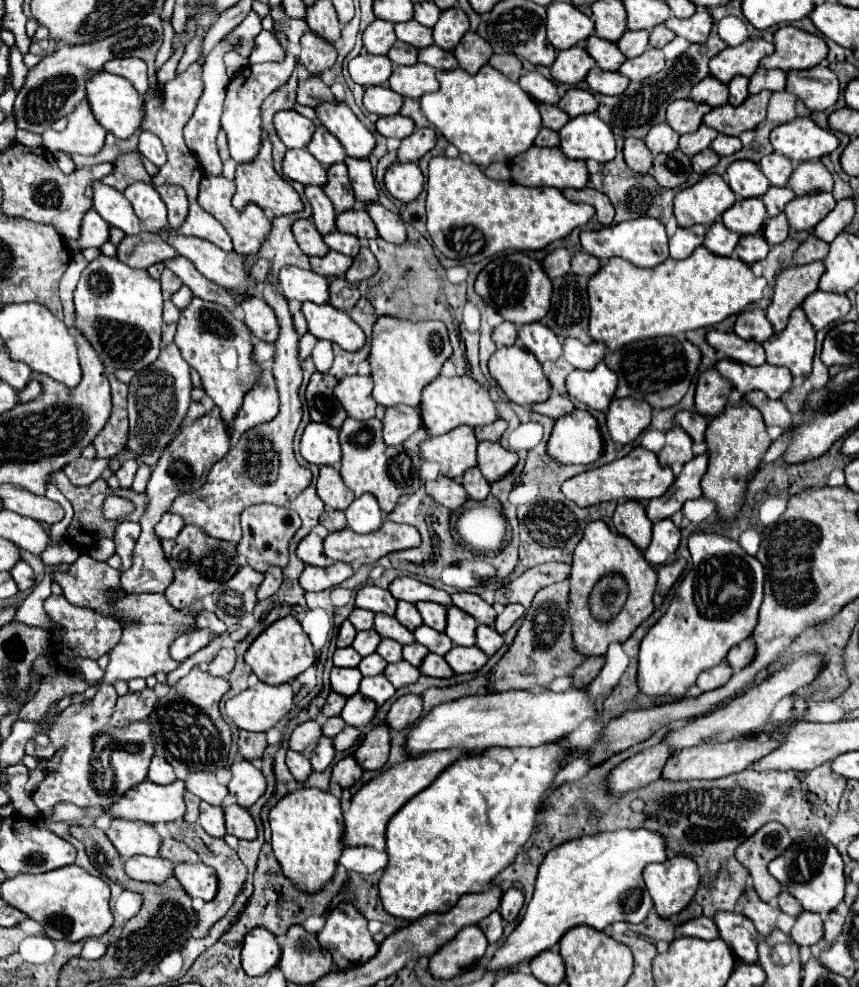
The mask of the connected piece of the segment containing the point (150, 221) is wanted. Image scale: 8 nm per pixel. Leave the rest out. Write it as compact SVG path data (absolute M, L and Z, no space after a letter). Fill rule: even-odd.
M134 182L124 190L124 196L130 200L136 216L142 220L144 230L158 232L168 226L166 204L162 202L156 188L148 182Z

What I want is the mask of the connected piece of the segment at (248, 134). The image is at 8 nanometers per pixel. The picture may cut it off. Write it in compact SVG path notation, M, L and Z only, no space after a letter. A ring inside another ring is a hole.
M274 30L274 34L276 34L276 38L280 40L280 44L286 52L284 60L250 64L244 70L240 70L228 84L228 92L226 92L226 100L224 100L224 112L222 112L222 130L226 132L226 138L228 138L230 156L238 164L250 162L256 156L256 152L260 148L260 106L270 92L280 88L290 78L290 74L296 66L296 56L288 50L286 34L282 30Z

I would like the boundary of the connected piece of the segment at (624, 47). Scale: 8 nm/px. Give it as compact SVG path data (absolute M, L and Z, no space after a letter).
M626 30L624 36L618 40L618 48L626 58L636 58L648 48L648 36L650 36L648 30L638 30L638 32Z

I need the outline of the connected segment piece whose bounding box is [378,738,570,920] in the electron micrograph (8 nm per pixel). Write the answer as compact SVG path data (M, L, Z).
M562 738L538 748L488 748L452 762L420 794L400 808L386 828L388 866L380 878L380 896L386 912L404 920L418 920L430 912L448 912L462 894L484 892L508 868L536 824L542 794L552 788L556 774L568 762L570 742Z

